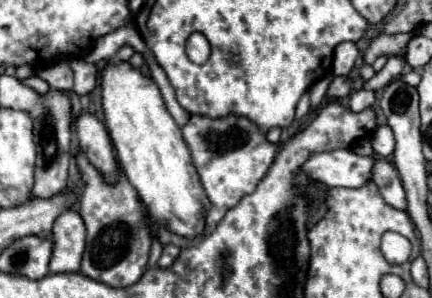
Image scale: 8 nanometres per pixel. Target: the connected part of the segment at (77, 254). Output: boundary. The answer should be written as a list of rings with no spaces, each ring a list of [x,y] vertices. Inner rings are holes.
[[[66,209],[52,227],[54,235],[54,255],[50,259],[50,273],[76,273],[80,271],[80,261],[84,253],[86,227],[82,217]]]

